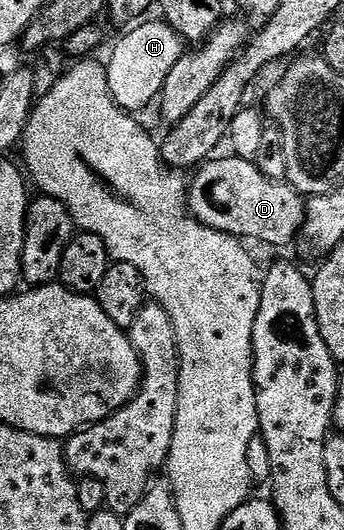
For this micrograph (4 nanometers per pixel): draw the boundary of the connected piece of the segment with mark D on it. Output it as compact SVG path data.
M230 153L227 159L218 159L219 157L211 158L209 161L202 164L201 167L197 168L193 172L192 182L188 187L188 203L192 208L192 214L195 219L199 219L200 222L206 224L206 226L216 229L220 233L228 233L229 235L234 235L237 239L243 241L251 241L250 239L255 239L258 243L271 243L274 247L286 247L294 238L299 238L302 235L302 226L306 224L306 204L307 200L301 195L296 188L290 186L289 182L283 181L281 179L270 179L265 173L261 171L258 167L257 162L250 162L248 160L239 159L234 153Z

